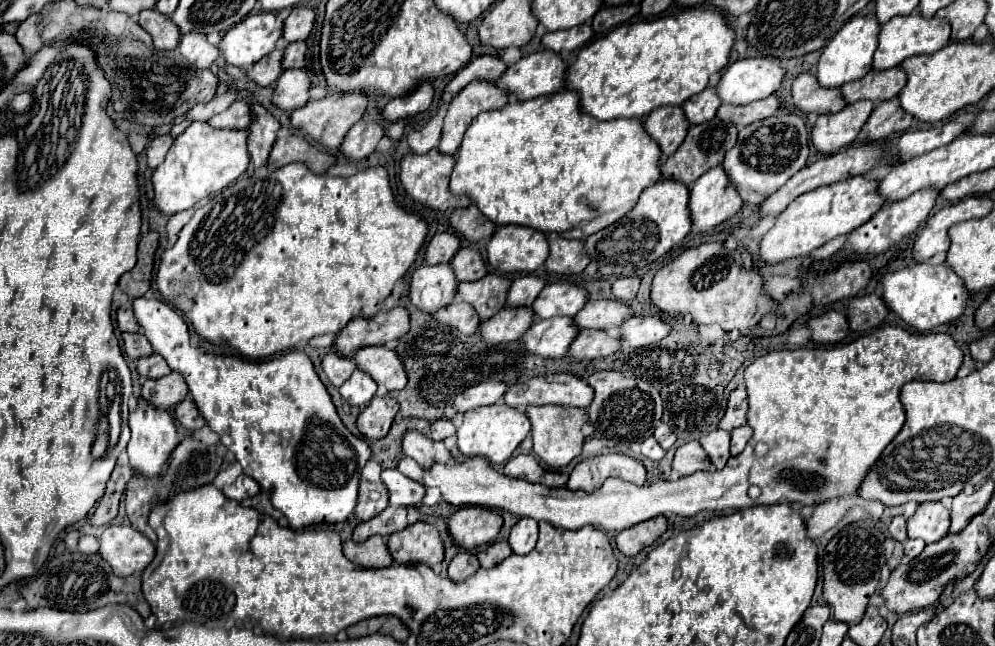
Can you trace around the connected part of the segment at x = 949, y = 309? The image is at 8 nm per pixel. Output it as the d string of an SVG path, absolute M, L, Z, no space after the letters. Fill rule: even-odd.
M917 263L915 267L887 273L881 279L879 293L883 295L883 301L893 313L897 313L907 325L915 327L921 333L959 319L965 313L971 297L963 279L953 269L949 269L947 265L931 263Z

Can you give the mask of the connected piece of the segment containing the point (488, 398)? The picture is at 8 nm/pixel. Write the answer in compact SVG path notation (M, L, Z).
M485 381L485 383L473 385L471 389L463 391L455 399L453 407L457 413L465 413L465 411L473 411L473 409L479 409L485 405L493 405L505 395L505 391L507 391L507 385L497 383L497 381Z

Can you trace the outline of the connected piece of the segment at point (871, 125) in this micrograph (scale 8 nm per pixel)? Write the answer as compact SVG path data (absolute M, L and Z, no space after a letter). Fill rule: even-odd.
M889 99L885 103L879 103L871 111L861 133L867 137L867 141L885 141L893 135L905 133L911 127L911 123L913 117L899 109L899 101Z

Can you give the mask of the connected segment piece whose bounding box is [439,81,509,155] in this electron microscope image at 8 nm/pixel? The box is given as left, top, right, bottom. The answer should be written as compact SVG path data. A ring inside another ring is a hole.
M475 81L469 83L449 105L445 121L443 121L443 135L439 143L439 151L443 155L455 155L465 129L471 125L471 121L491 109L501 109L509 103L507 93L497 89L493 83Z

